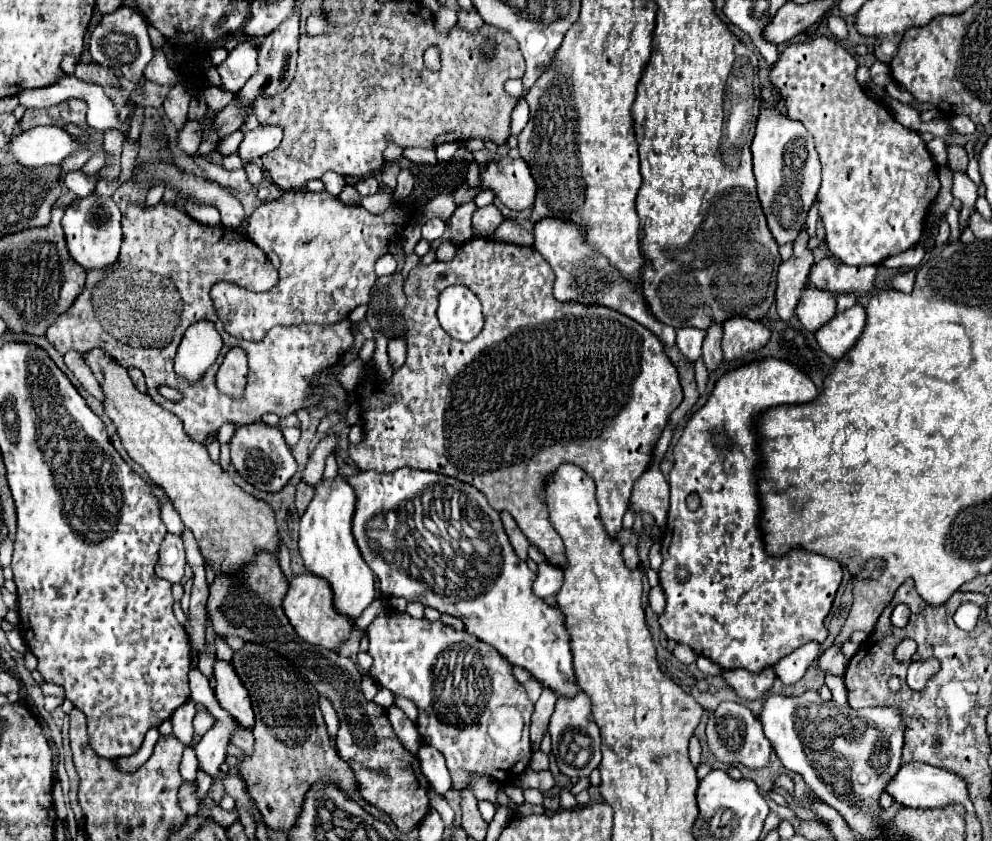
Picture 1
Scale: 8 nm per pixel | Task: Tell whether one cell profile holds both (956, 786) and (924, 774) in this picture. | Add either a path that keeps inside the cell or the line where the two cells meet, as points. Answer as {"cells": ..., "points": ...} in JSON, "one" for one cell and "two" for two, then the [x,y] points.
{"cells":"one","points":[[940,782]]}

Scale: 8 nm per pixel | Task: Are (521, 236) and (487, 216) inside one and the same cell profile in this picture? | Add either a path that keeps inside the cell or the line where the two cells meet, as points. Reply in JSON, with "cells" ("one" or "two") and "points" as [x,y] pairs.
{"cells":"two","points":[[486,236],[491,234],[491,232],[494,232],[505,221],[505,219]]}

